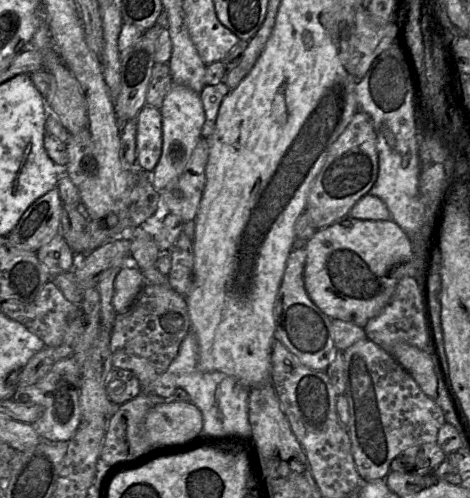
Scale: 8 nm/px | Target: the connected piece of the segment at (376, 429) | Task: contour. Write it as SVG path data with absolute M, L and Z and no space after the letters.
M368 338L359 340L344 350L343 357L345 395L350 413L348 433L356 468L363 482L385 479L392 461L404 450L437 441L438 431L445 423L443 412L390 353Z

